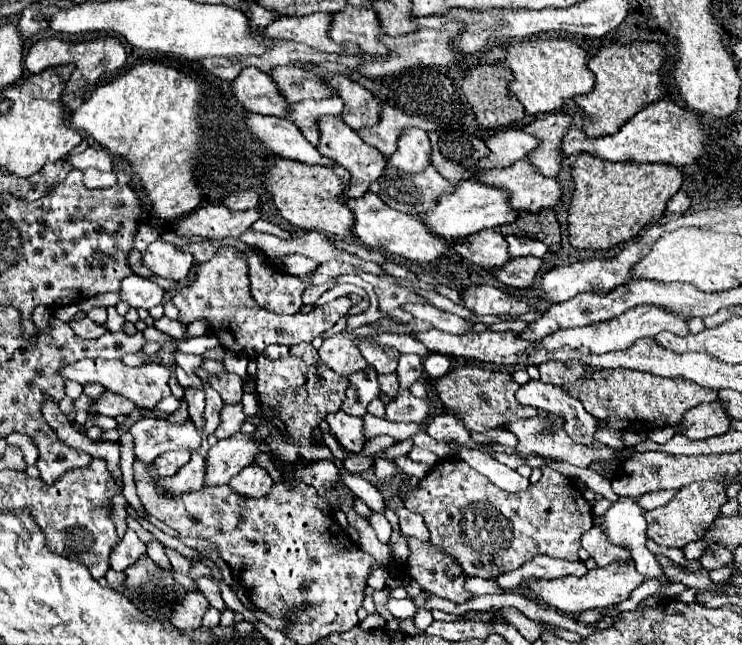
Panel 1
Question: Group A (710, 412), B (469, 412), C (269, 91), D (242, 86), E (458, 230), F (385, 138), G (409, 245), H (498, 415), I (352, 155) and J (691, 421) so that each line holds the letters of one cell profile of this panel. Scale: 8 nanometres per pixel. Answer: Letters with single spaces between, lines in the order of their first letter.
A J
B H
C D
E
F
G
I

